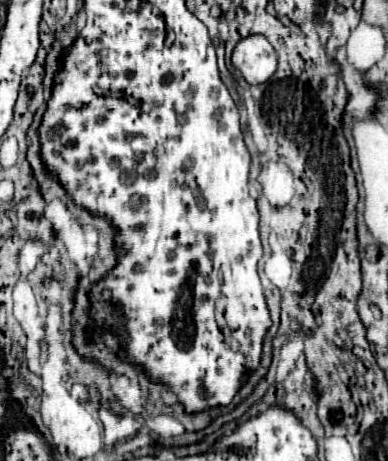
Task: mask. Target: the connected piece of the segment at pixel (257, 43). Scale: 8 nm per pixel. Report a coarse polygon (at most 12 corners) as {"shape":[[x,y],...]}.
{"shape":[[264,36],[238,42],[232,64],[248,84],[276,72],[276,52]]}

